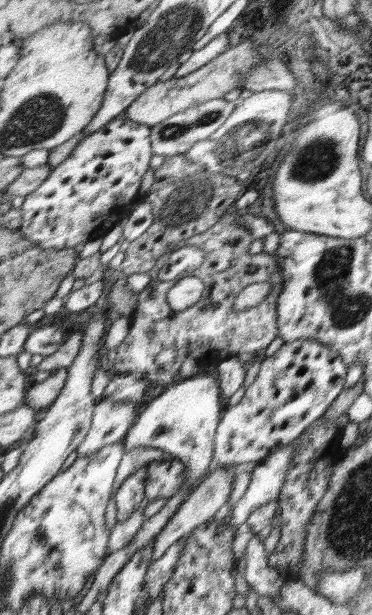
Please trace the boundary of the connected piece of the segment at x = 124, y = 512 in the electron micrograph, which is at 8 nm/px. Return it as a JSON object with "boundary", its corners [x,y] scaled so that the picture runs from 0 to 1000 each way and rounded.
{"boundary":[[[392,756],[363,769],[339,776],[317,792],[309,793],[301,813],[312,820],[315,847],[331,850],[347,844],[363,831],[376,828],[382,811],[390,811]]]}

